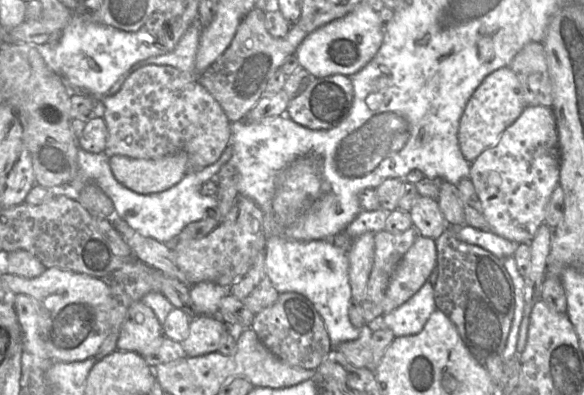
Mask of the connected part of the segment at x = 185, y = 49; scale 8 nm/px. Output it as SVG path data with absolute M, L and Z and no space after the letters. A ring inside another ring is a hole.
M197 19L186 30L180 38L175 49L164 55L154 56L145 60L139 61L128 69L106 92L105 96L116 94L125 80L136 70L146 65L169 65L177 68L184 74L191 75L198 82L198 74L196 73L195 60L200 41L201 24L200 19Z

